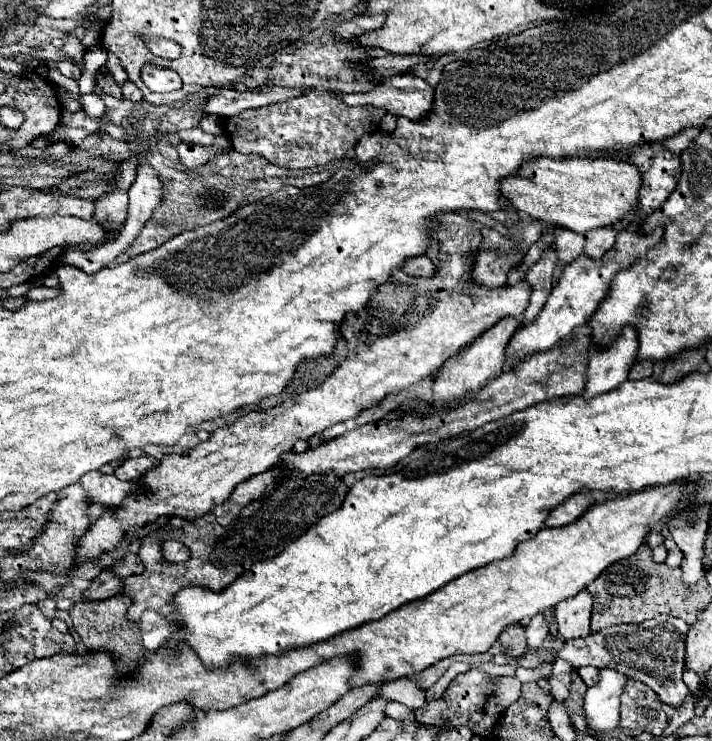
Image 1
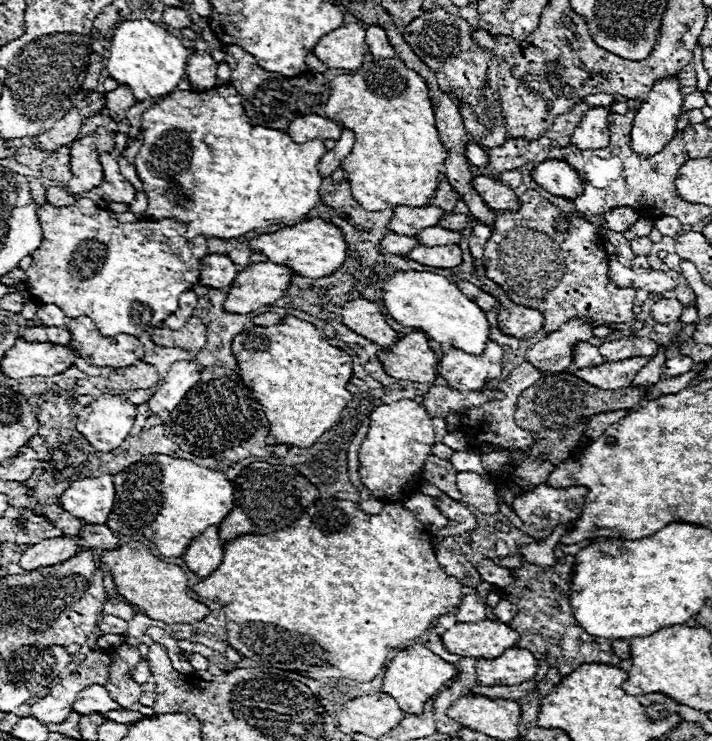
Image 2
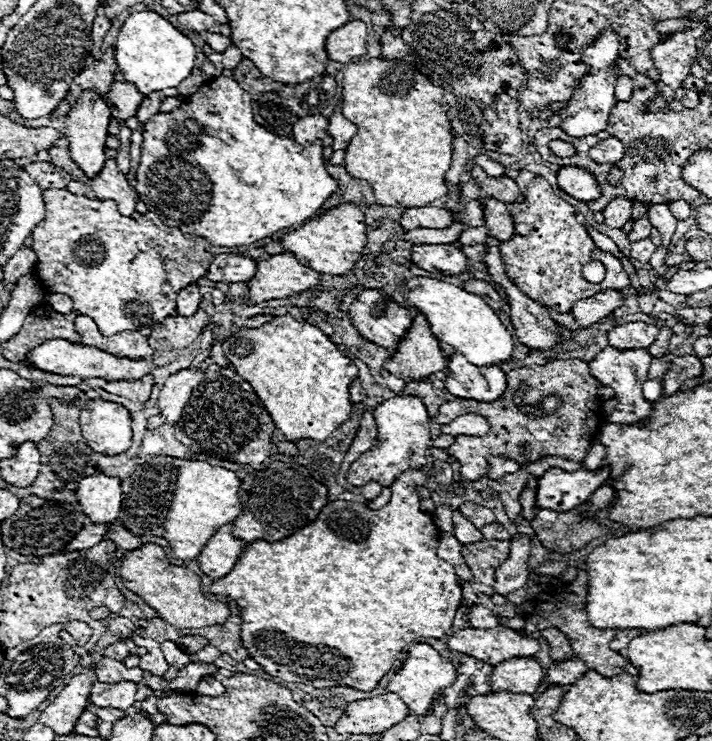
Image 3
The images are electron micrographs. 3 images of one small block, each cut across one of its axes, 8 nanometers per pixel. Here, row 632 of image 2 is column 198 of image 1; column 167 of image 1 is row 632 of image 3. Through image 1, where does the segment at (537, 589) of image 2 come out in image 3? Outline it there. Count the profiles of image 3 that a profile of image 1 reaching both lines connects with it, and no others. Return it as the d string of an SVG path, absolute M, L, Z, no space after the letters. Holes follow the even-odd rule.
M576 580L576 582L572 582L572 588L570 590L572 592L550 590L548 592L548 600L534 602L534 614L528 616L524 630L526 632L540 632L544 628L556 628L556 630L560 630L570 640L572 650L574 650L574 656L580 658L580 660L584 660L586 666L590 670L596 670L600 676L612 678L612 676L618 676L618 674L624 674L624 672L638 676L638 670L624 656L620 656L618 652L614 652L614 650L608 648L608 644L616 636L614 628L600 630L600 628L594 628L588 622L588 616L586 616L586 582L578 582Z

